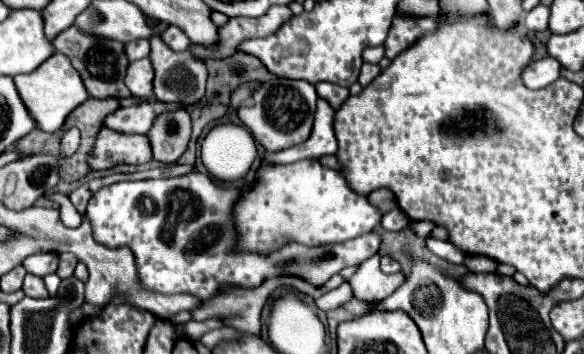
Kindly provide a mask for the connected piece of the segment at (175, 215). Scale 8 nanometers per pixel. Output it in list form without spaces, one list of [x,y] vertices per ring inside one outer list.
[[[200,171],[172,179],[124,181],[96,191],[88,203],[86,219],[92,225],[96,243],[108,249],[132,249],[144,289],[164,295],[188,293],[198,299],[208,299],[228,285],[256,287],[266,277],[276,275],[298,275],[312,281],[312,285],[324,285],[340,269],[358,265],[378,253],[380,237],[376,233],[316,249],[288,243],[268,257],[234,253],[236,231],[230,209],[238,197],[236,193],[236,187],[222,189]]]

